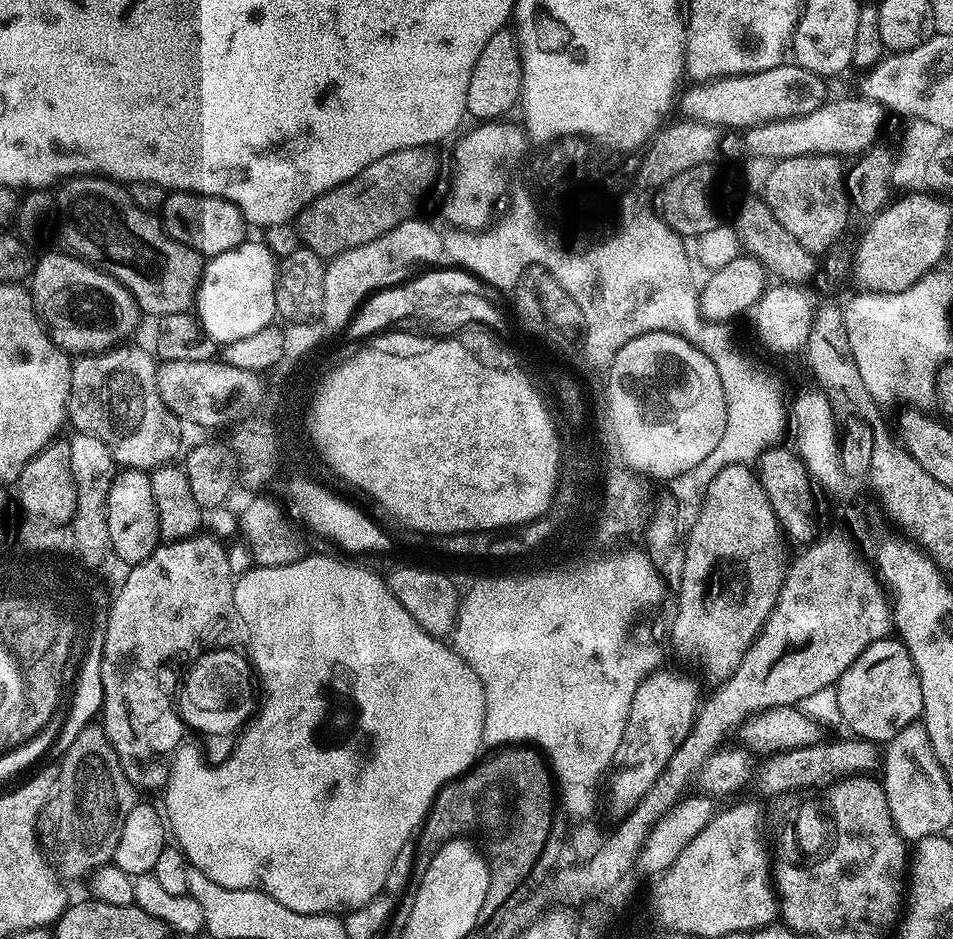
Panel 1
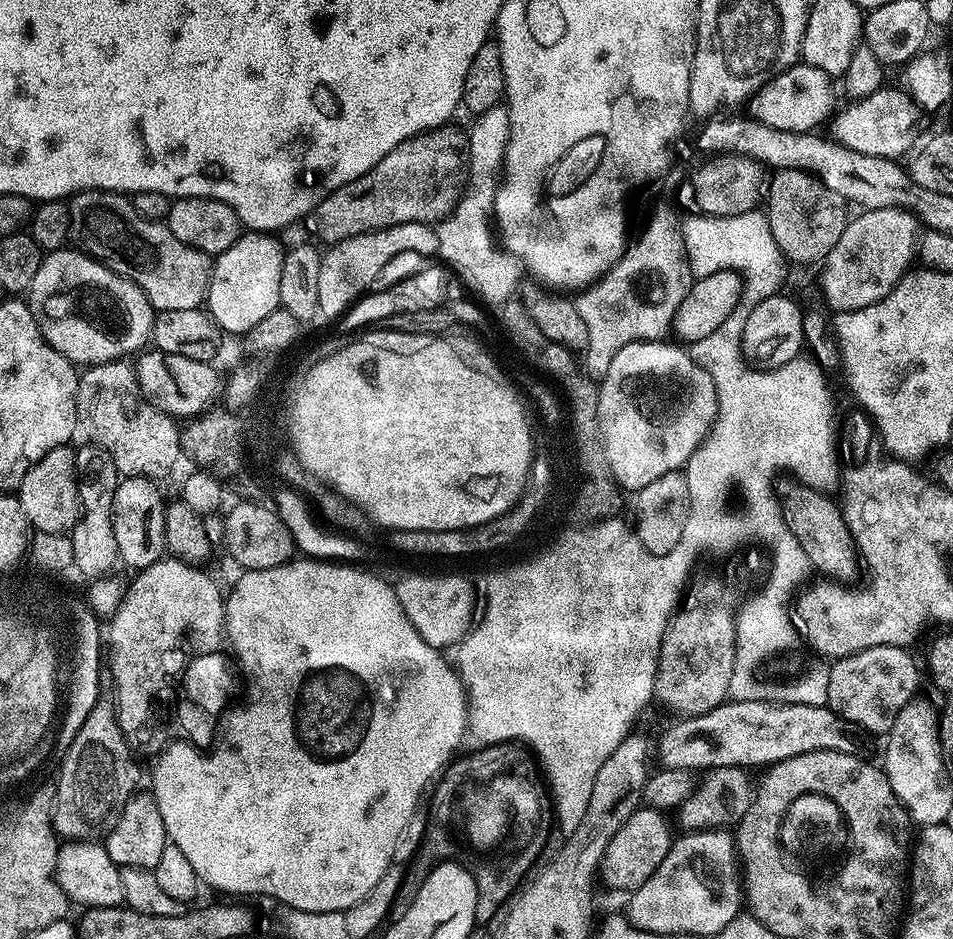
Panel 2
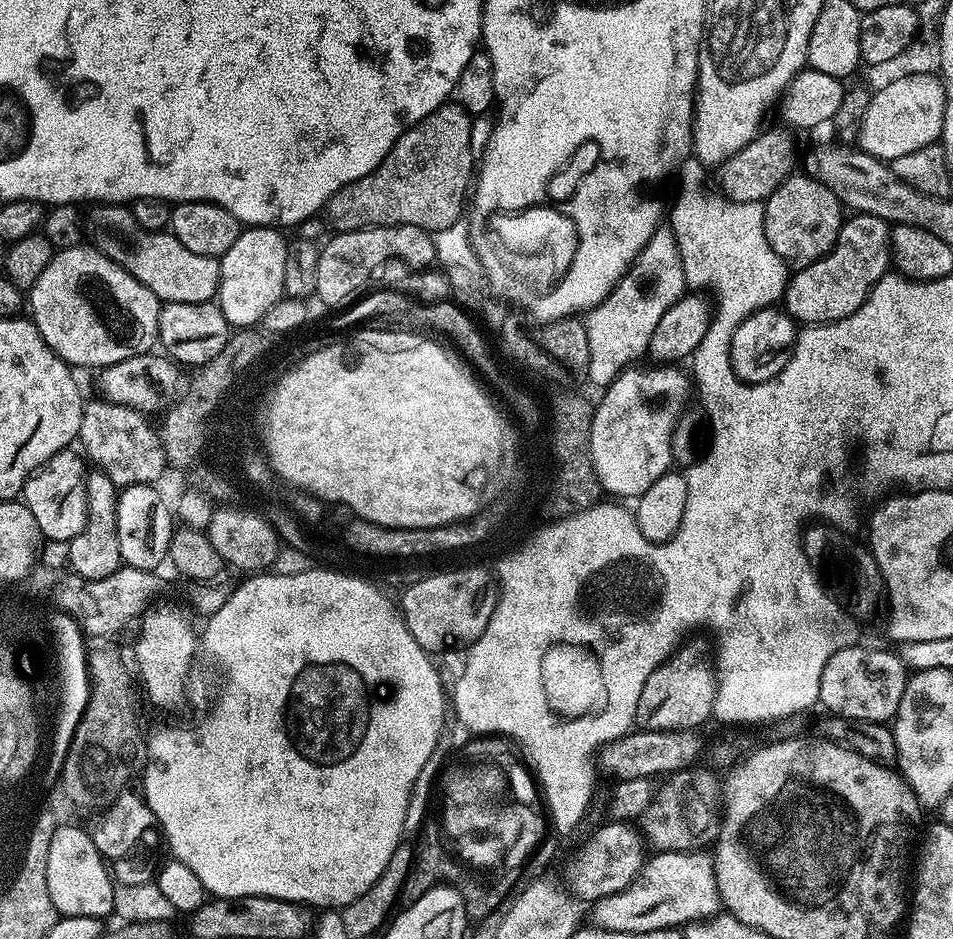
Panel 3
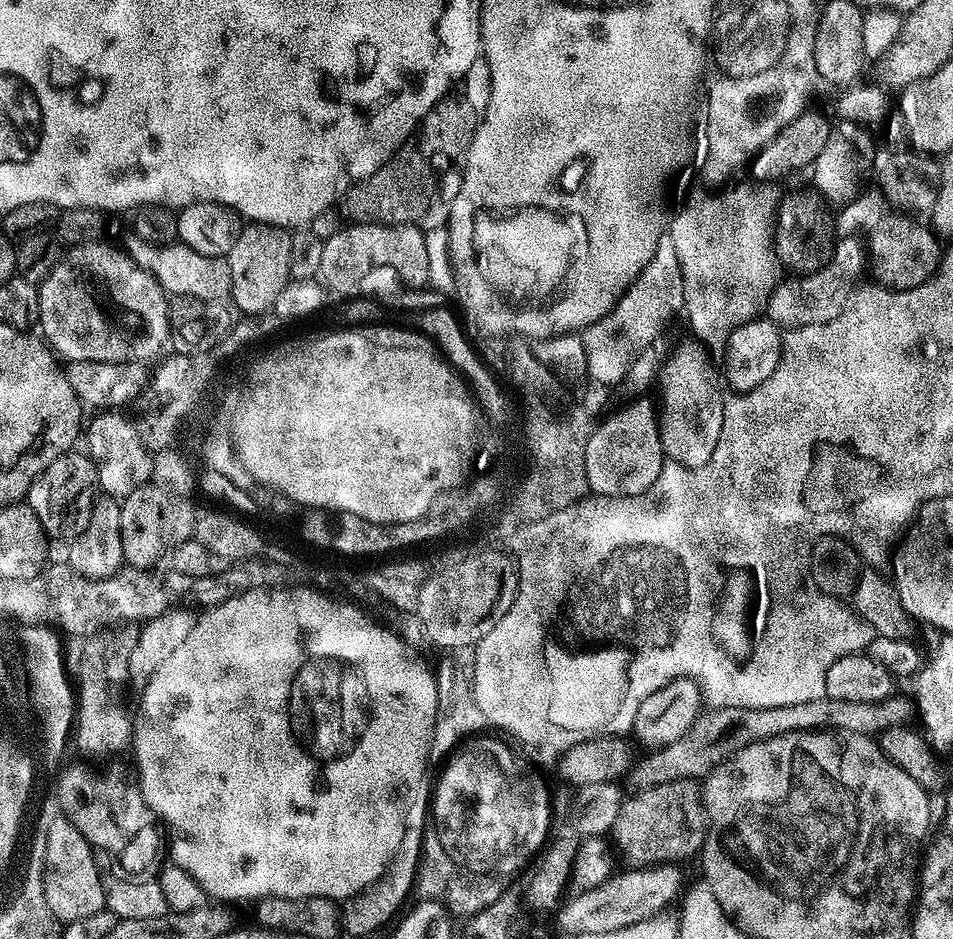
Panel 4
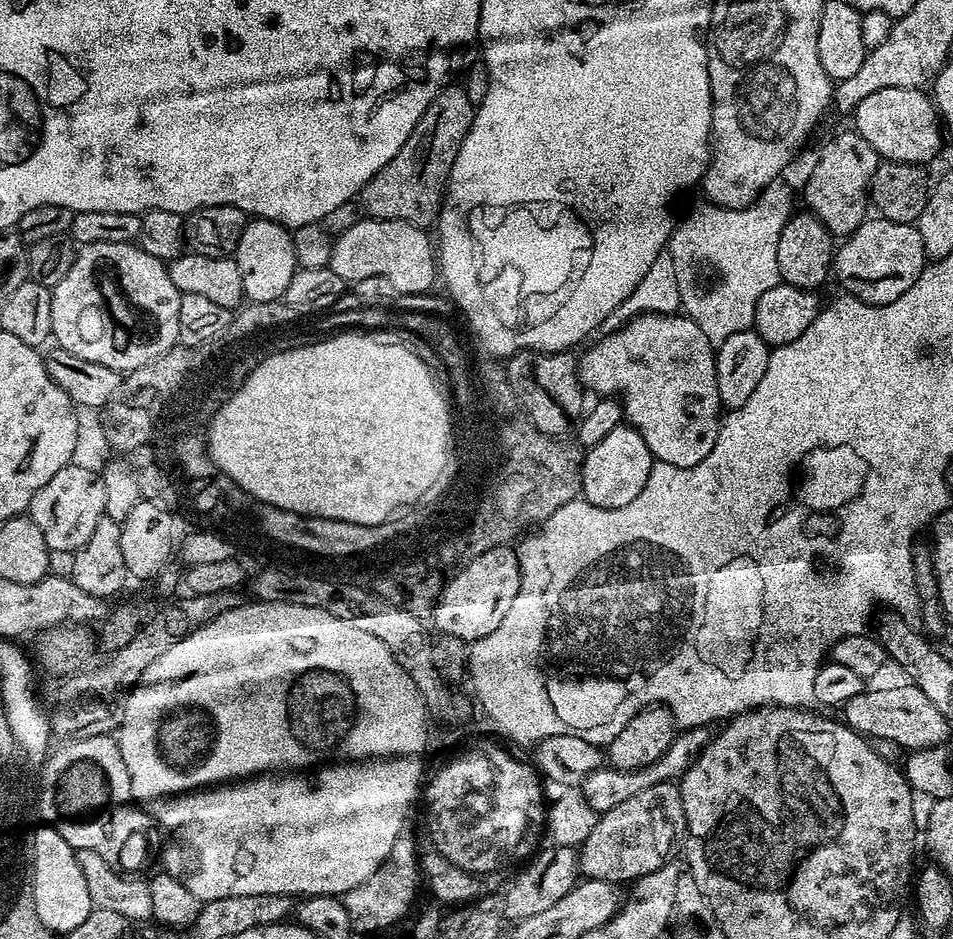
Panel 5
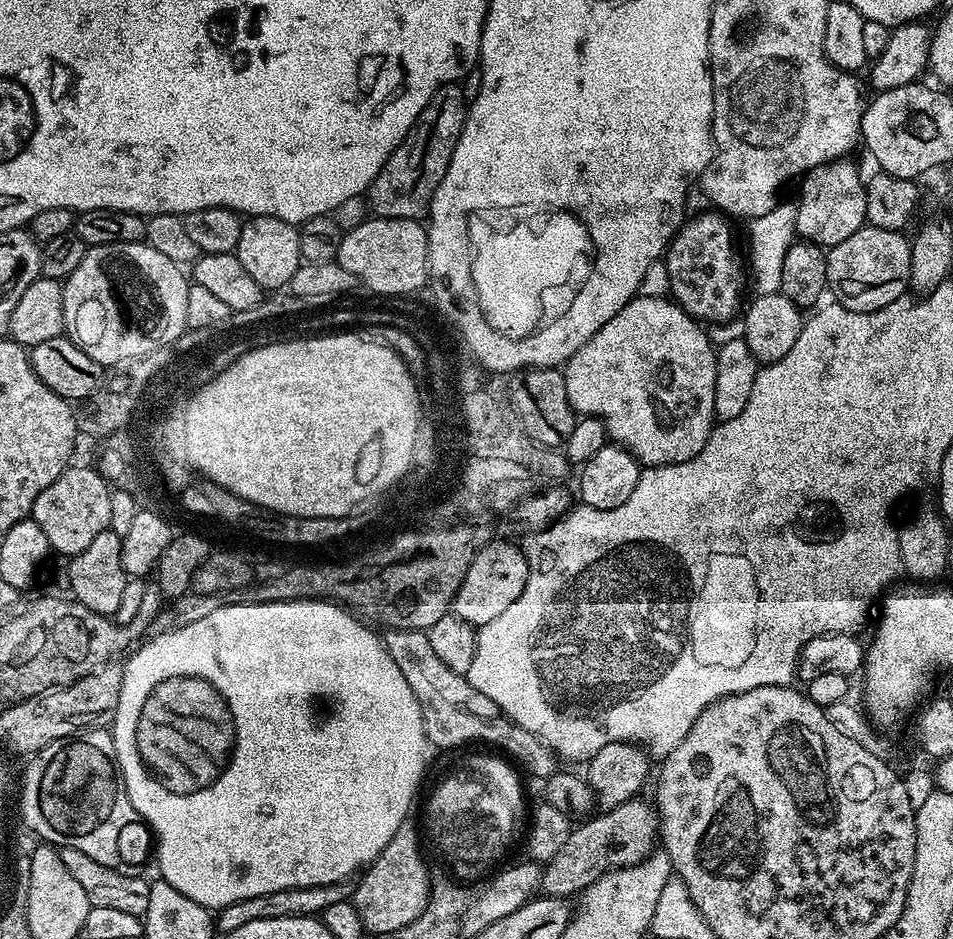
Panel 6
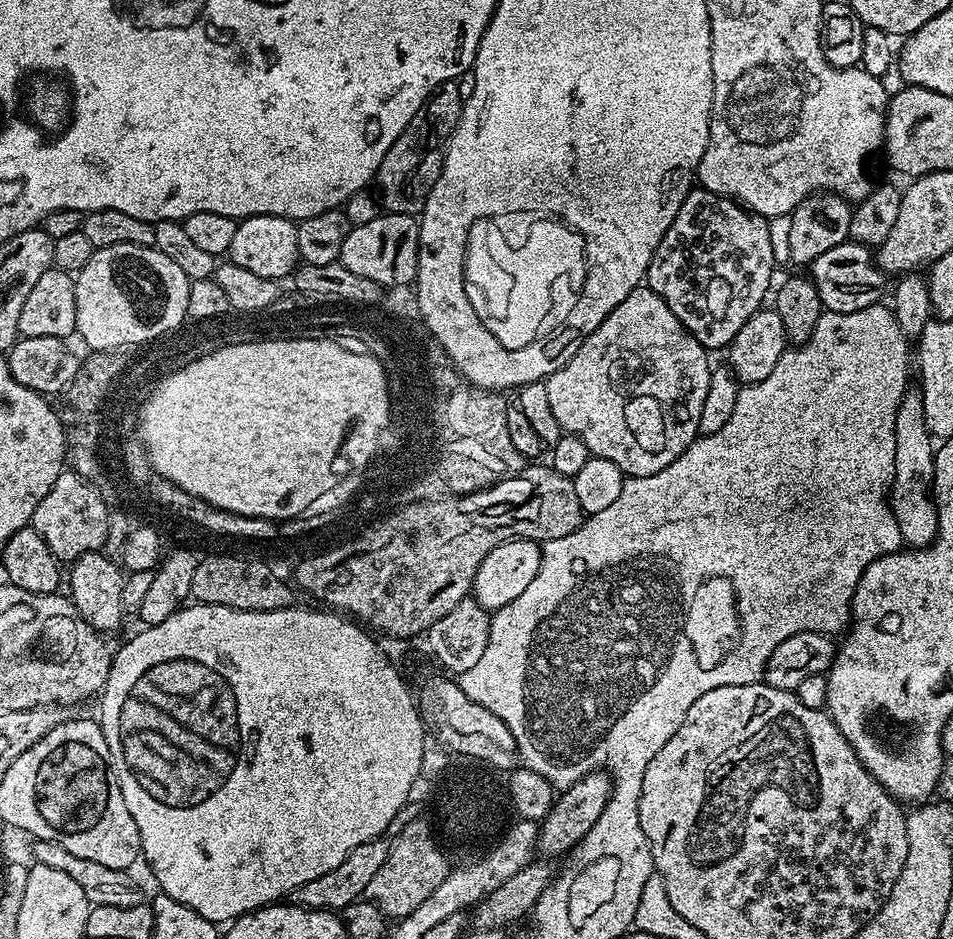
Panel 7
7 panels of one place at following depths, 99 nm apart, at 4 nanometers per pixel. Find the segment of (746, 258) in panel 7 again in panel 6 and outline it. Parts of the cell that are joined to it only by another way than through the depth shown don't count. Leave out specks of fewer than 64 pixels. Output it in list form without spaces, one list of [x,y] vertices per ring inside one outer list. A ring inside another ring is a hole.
[[[707,210],[701,216],[685,219],[680,225],[680,231],[672,237],[663,257],[664,265],[670,276],[668,291],[671,299],[679,304],[685,312],[696,317],[697,321],[712,320],[711,322],[731,321],[736,311],[739,313],[740,295],[744,292],[744,274],[746,278],[745,261],[736,257],[736,240],[732,237],[732,228],[727,219],[719,211]]]

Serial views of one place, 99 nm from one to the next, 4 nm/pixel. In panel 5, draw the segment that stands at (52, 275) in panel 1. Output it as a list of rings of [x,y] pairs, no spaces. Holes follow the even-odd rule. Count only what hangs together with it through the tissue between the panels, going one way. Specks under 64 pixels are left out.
[[[98,242],[83,245],[77,251],[70,270],[66,270],[64,277],[51,290],[51,339],[86,362],[134,371],[178,344],[178,302],[182,294],[170,278],[168,264],[146,254],[146,250],[135,243]]]

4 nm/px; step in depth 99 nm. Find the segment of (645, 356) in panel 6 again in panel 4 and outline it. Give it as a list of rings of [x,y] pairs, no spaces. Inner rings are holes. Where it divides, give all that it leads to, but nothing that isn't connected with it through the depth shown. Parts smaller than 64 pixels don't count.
[[[691,343],[684,345],[677,353],[675,351],[661,367],[658,389],[664,408],[662,404],[658,419],[665,457],[694,469],[706,466],[710,462],[710,454],[714,454],[718,446],[718,434],[722,434],[724,402],[722,392],[716,389],[717,371],[715,374],[708,368],[709,357],[704,345]]]

